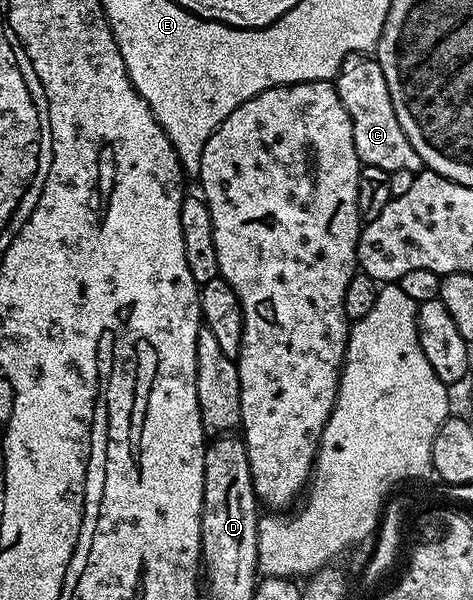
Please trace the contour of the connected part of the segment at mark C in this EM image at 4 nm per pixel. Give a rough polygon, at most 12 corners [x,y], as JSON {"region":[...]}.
{"region":[[345,60],[334,83],[361,165],[424,168],[382,66]]}

